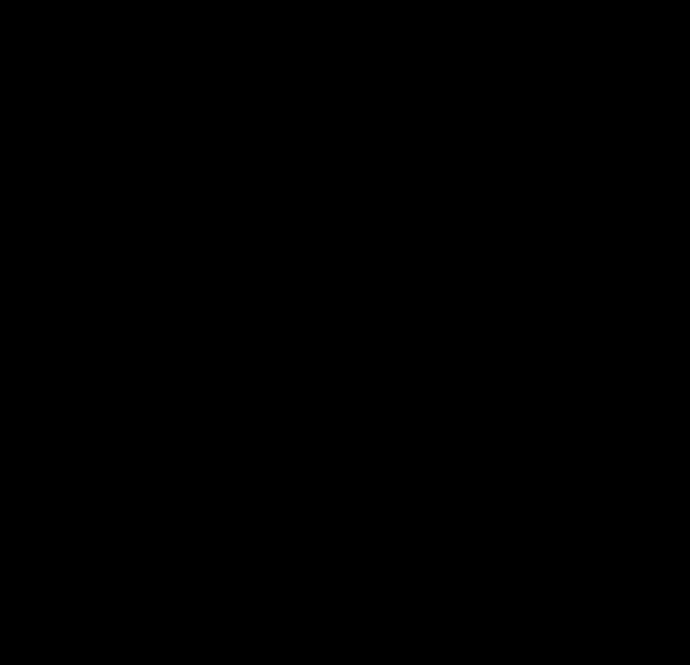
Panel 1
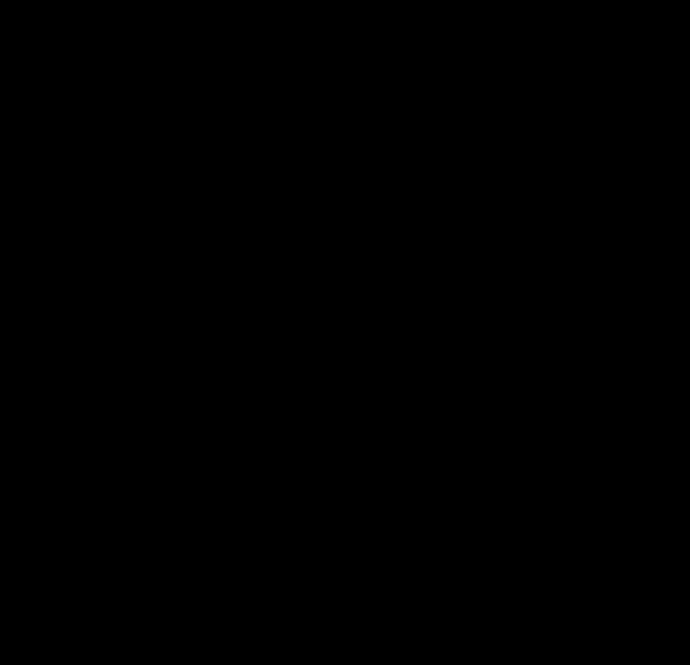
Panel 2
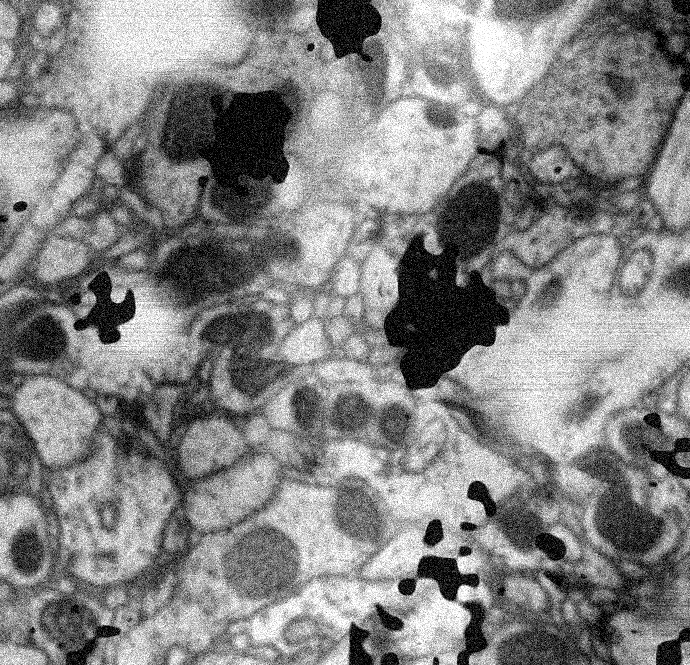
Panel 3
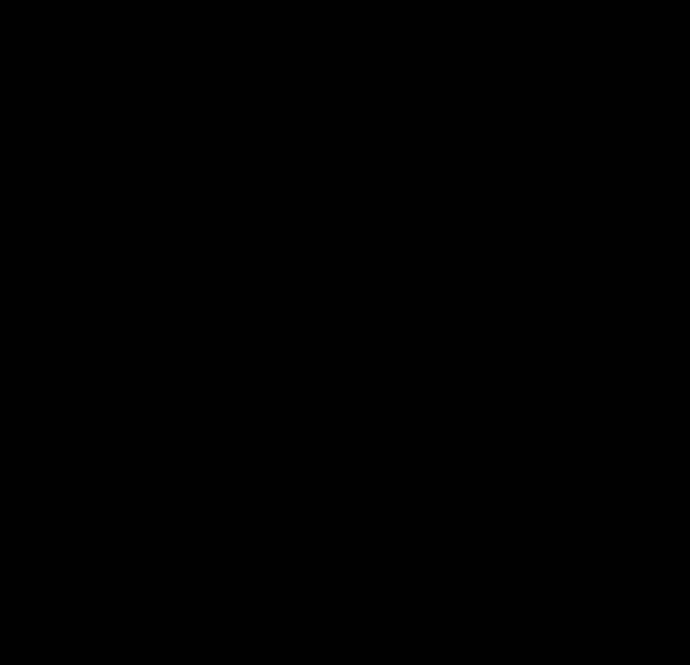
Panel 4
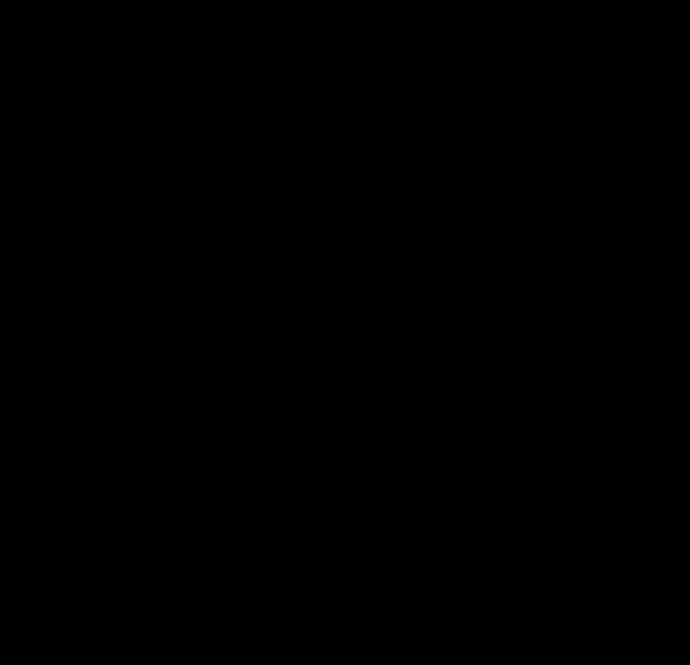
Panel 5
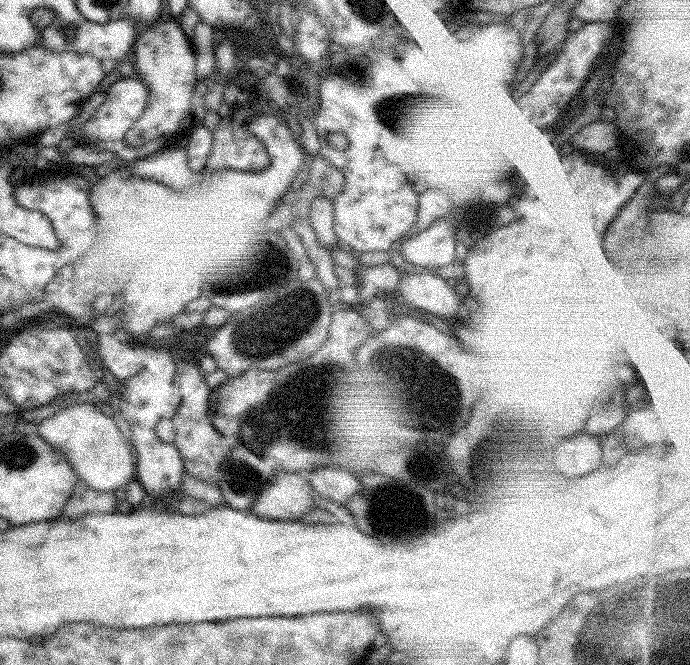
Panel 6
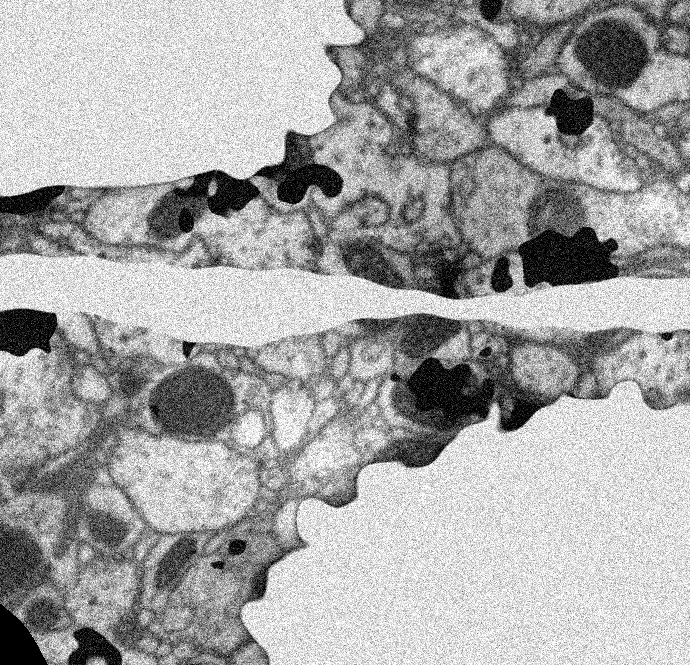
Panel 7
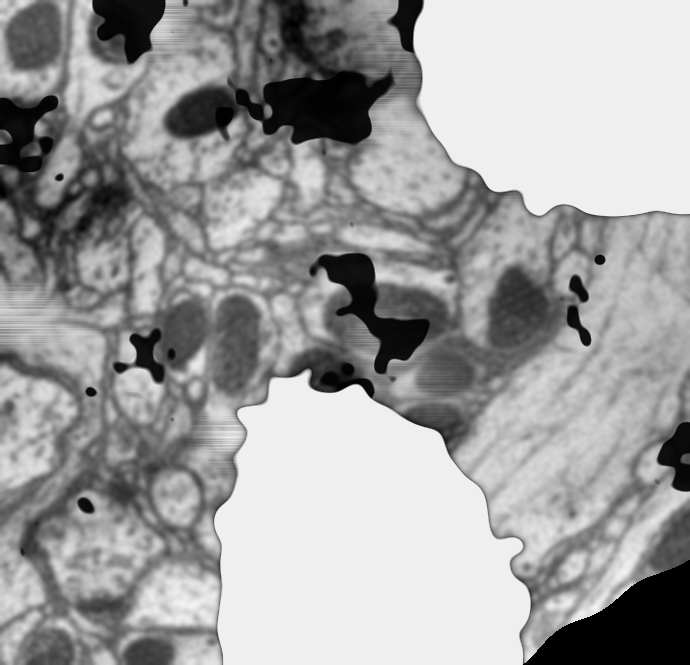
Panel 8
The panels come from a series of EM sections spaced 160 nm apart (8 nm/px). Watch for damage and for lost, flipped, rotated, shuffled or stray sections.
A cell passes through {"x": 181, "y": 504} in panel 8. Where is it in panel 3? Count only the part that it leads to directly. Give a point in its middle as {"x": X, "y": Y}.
{"x": 215, "y": 443}

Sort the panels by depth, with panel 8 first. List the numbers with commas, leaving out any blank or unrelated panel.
8, 6, 7, 3

